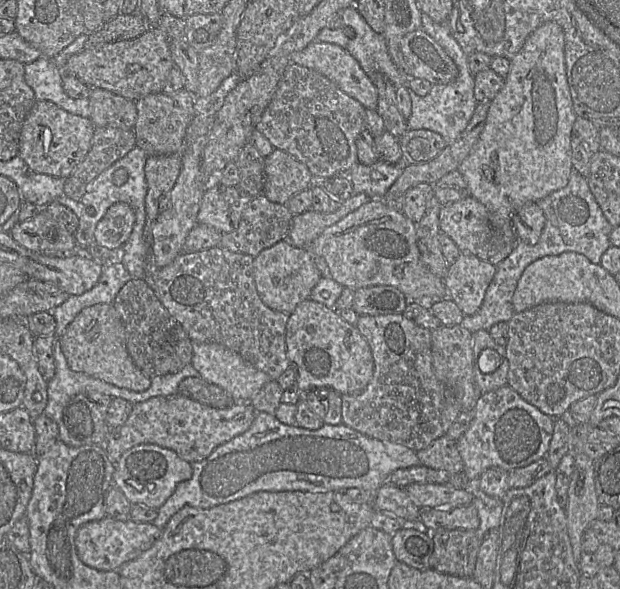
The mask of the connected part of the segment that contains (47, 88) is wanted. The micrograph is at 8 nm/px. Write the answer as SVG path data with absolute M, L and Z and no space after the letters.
M83 33L53 58L40 57L24 65L24 78L37 100L47 100L82 117L91 116L89 98L72 98L63 87L63 68L71 56L87 47L89 33Z

